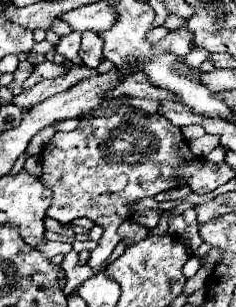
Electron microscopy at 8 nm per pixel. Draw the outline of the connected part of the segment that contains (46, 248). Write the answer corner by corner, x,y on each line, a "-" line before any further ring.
45,241
45,243
41,243
37,249
51,259
55,257
55,255
59,255
59,253
63,253
63,255
69,253
69,251
71,251
71,245
62,242

